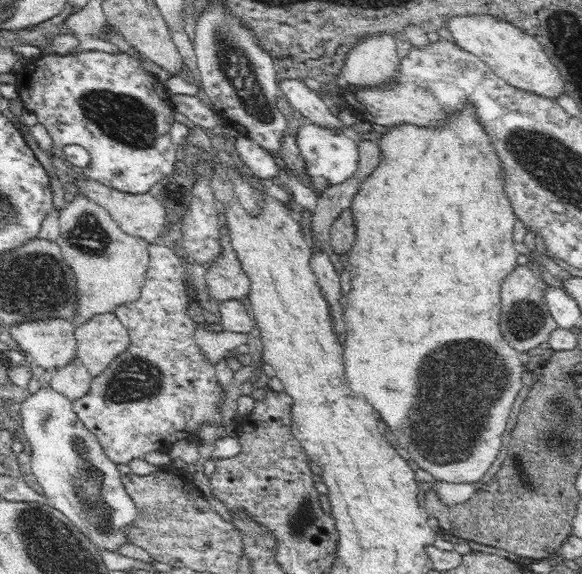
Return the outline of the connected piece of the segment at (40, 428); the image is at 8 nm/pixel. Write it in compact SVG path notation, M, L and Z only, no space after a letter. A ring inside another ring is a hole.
M50 385L42 387L39 391L29 396L21 403L21 423L24 438L31 443L31 453L29 465L33 475L37 477L39 486L43 488L44 495L48 497L49 504L53 505L61 513L65 514L72 523L88 538L97 549L103 547L113 547L115 552L121 551L121 547L115 547L115 531L101 531L95 523L91 523L91 517L87 511L83 511L81 503L103 503L99 499L101 485L95 483L95 477L105 477L97 461L105 459L111 467L111 477L119 477L115 463L104 453L102 446L96 436L86 429L86 426L78 419L73 410L73 402L62 393L55 391ZM71 437L79 437L79 449L73 449ZM83 495L91 495L85 497Z

